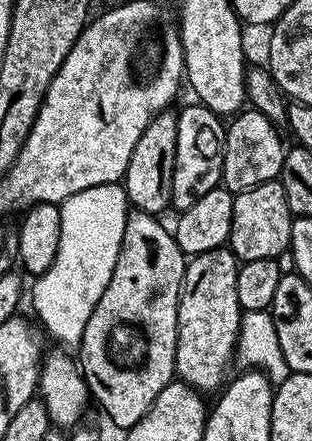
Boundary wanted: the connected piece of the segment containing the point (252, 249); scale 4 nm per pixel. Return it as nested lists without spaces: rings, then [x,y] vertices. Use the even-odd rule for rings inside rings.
[[[277,179],[236,192],[233,196],[233,220],[227,246],[241,263],[277,259],[289,250],[294,218],[288,209],[283,185]]]

